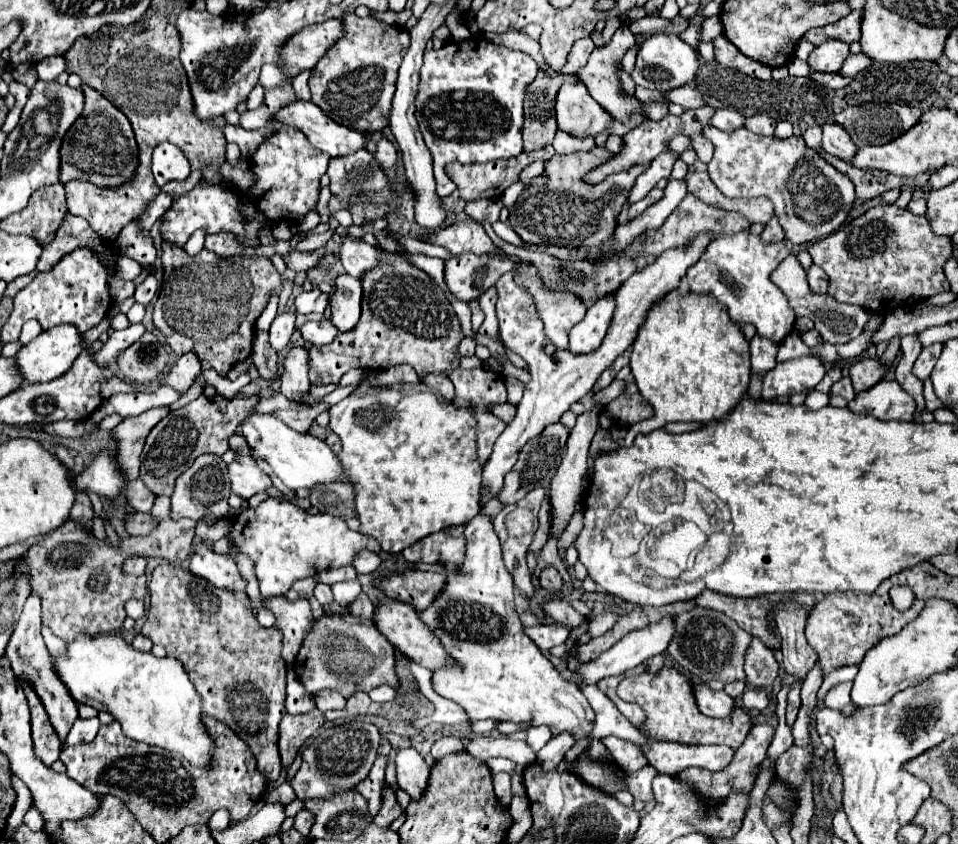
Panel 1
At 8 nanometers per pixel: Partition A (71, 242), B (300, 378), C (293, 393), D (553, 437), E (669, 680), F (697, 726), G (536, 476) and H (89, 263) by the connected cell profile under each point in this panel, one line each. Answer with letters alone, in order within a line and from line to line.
A
B C
D G
E F
H

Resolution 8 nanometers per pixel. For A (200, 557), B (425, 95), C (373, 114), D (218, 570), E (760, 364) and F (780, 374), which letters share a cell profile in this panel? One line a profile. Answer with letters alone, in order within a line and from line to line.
A D
B
C
E
F

